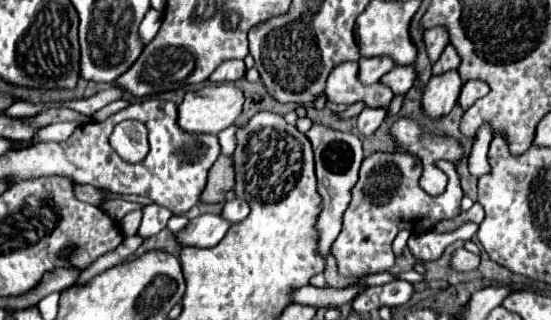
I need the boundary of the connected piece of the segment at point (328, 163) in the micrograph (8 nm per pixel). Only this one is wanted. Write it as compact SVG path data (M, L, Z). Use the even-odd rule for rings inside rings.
M312 125L312 129L306 135L314 147L316 157L316 177L318 177L318 191L322 195L322 215L318 219L318 231L320 231L320 251L326 257L334 239L338 237L342 229L342 215L350 203L350 191L358 181L358 169L364 159L362 155L362 141L354 133L340 133L330 127Z

